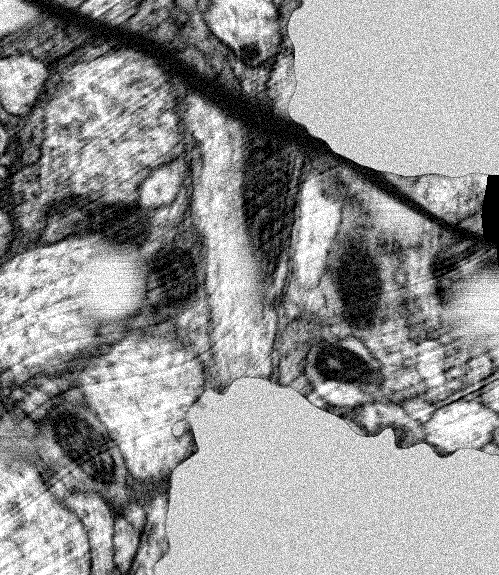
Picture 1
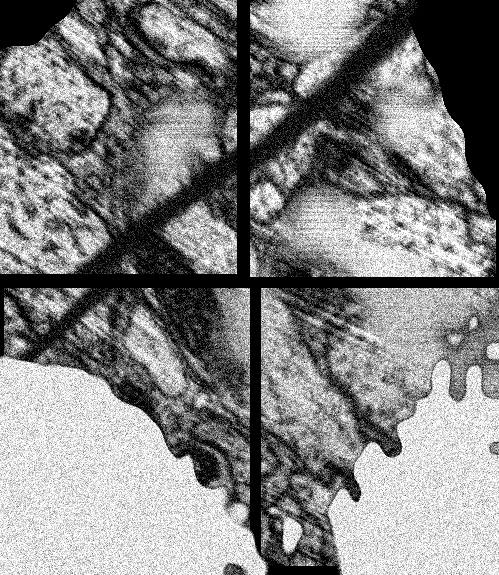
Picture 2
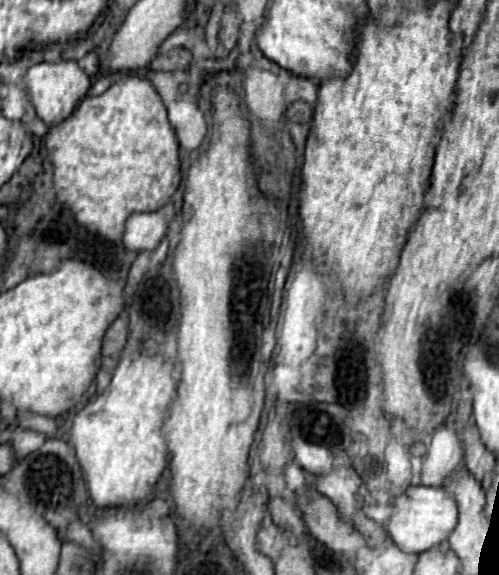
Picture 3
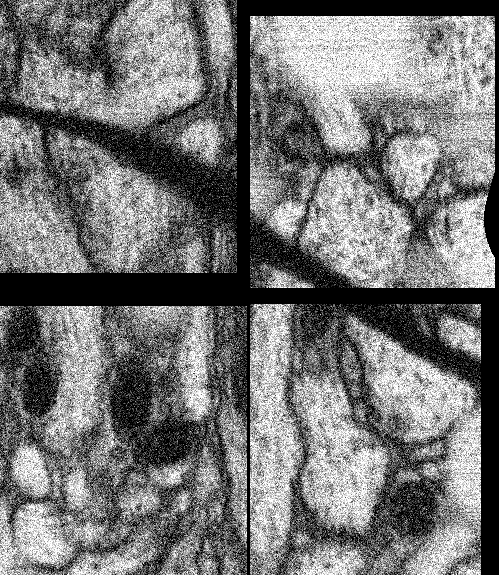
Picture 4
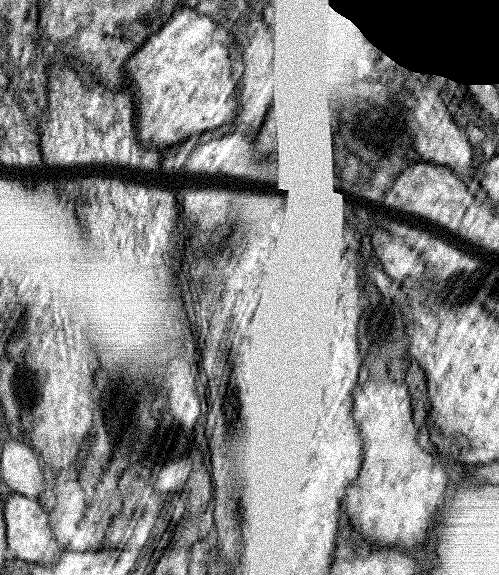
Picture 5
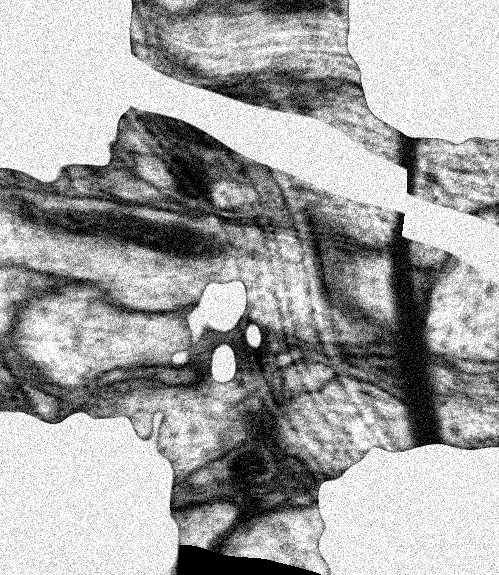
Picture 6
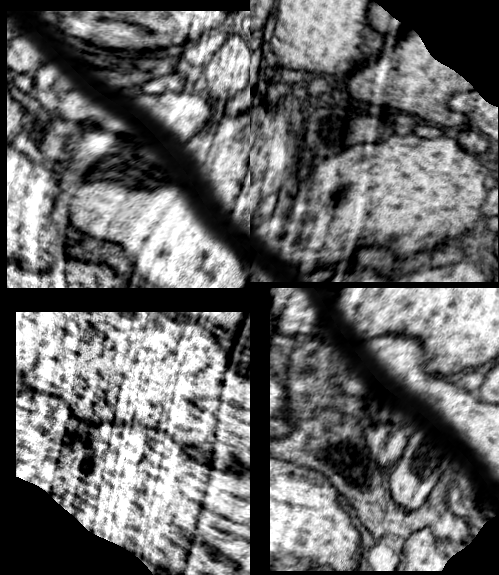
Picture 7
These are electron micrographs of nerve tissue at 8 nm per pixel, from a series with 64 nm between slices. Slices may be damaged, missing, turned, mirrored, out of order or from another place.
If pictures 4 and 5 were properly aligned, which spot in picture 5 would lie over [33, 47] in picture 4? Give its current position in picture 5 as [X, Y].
[62, 62]

